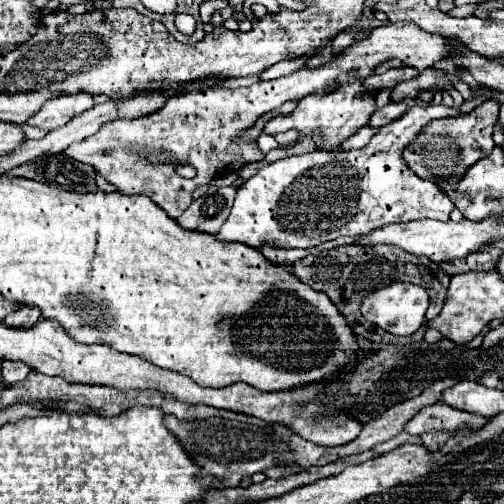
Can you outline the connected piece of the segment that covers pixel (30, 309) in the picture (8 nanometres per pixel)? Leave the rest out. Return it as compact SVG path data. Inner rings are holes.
M19 306L19 310L11 312L3 322L9 326L31 326L39 320L41 312L37 310L37 306Z

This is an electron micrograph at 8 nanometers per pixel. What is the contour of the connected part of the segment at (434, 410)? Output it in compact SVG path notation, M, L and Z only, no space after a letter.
M431 404L431 406L425 406L415 418L407 422L405 432L421 436L425 432L439 432L439 430L445 430L445 432L455 432L461 428L479 430L485 424L487 420L479 414L461 412L447 404Z

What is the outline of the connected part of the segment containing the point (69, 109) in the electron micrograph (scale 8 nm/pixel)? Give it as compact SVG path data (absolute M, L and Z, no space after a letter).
M73 94L73 96L55 96L41 106L41 110L27 120L29 126L37 126L43 130L55 130L65 126L73 116L83 110L95 106L93 96L89 94Z

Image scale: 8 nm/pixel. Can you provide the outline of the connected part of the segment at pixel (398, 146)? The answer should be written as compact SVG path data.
M443 104L427 108L413 106L397 122L389 122L387 126L379 128L379 134L375 134L371 142L361 150L349 150L349 152L317 150L303 156L283 158L261 168L253 178L249 178L241 188L237 188L237 198L233 202L231 214L223 224L221 232L217 234L217 238L225 242L243 242L255 248L259 248L265 242L277 248L313 248L317 244L335 240L337 236L361 236L369 234L375 228L383 228L397 222L411 222L425 218L441 222L449 220L449 214L455 208L455 204L435 182L425 182L413 170L409 170L403 158L403 150L423 132L423 128L433 118L447 118L457 114L459 108Z

